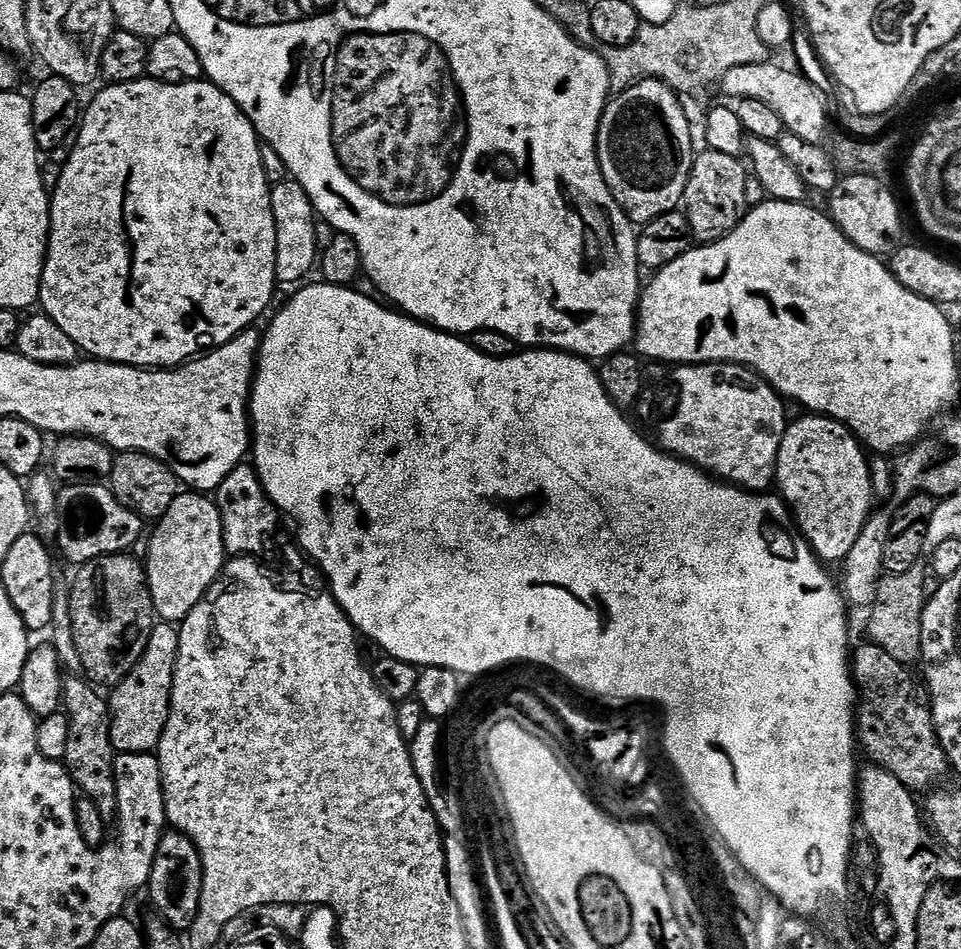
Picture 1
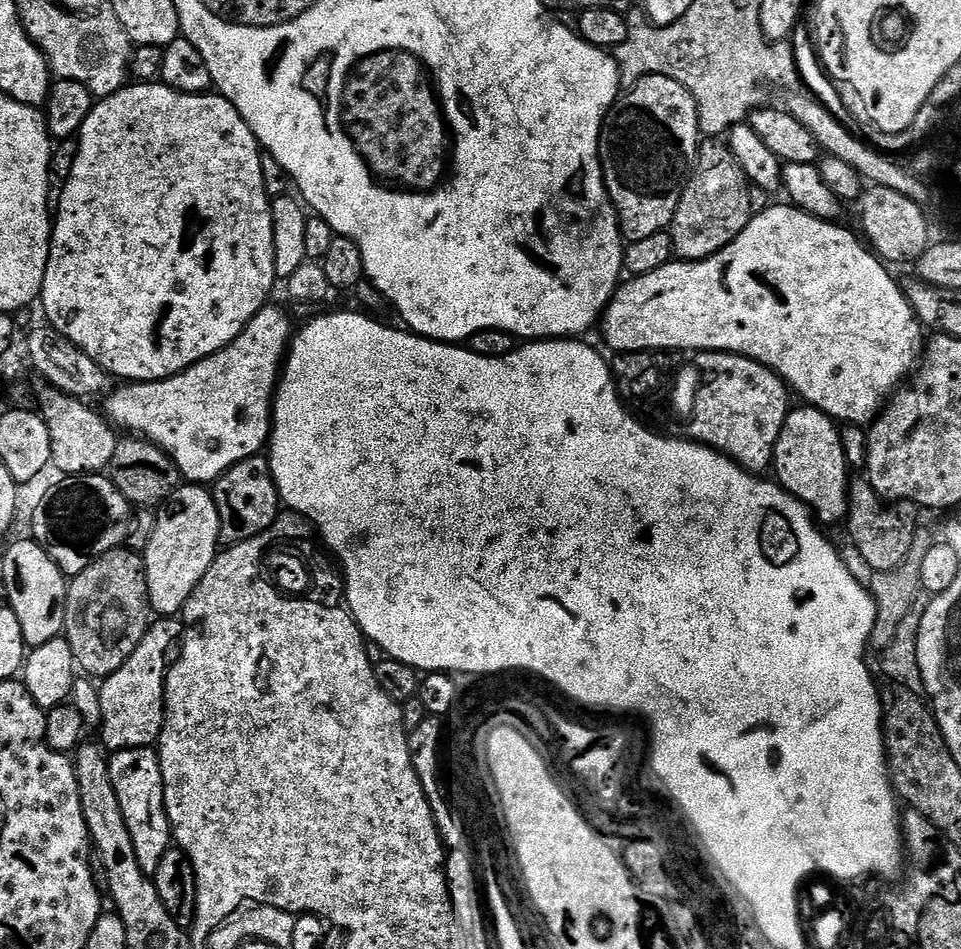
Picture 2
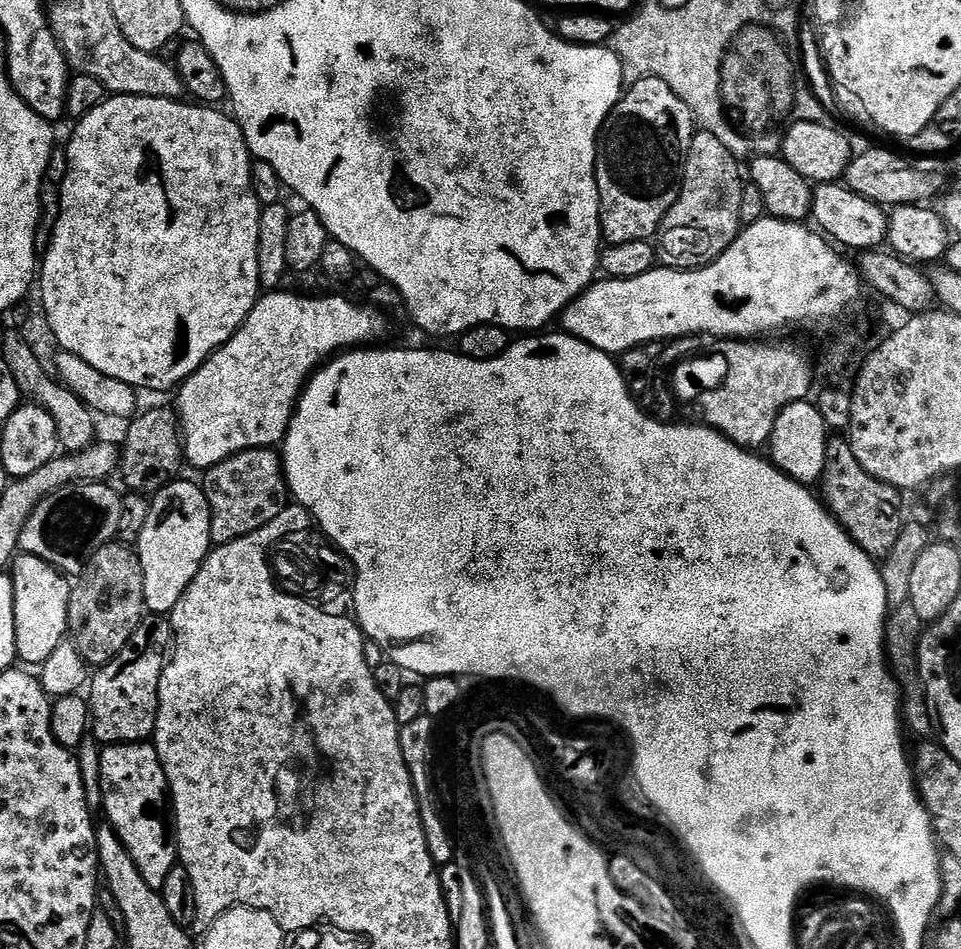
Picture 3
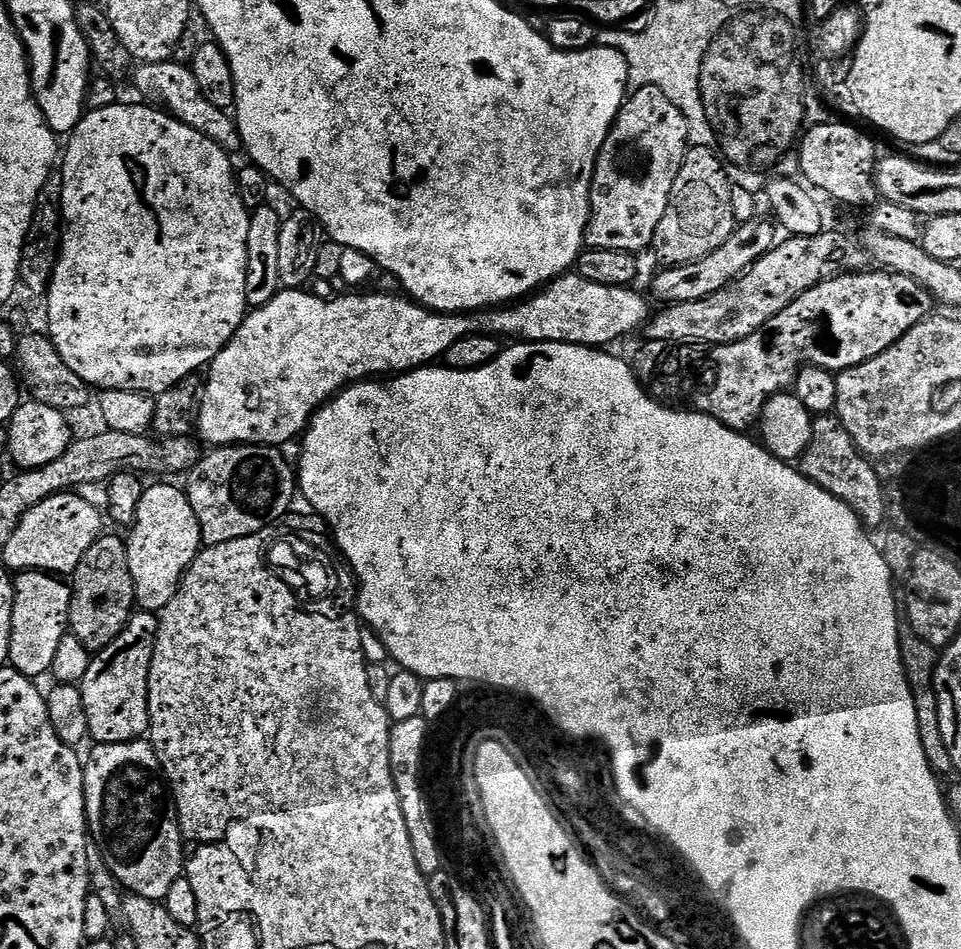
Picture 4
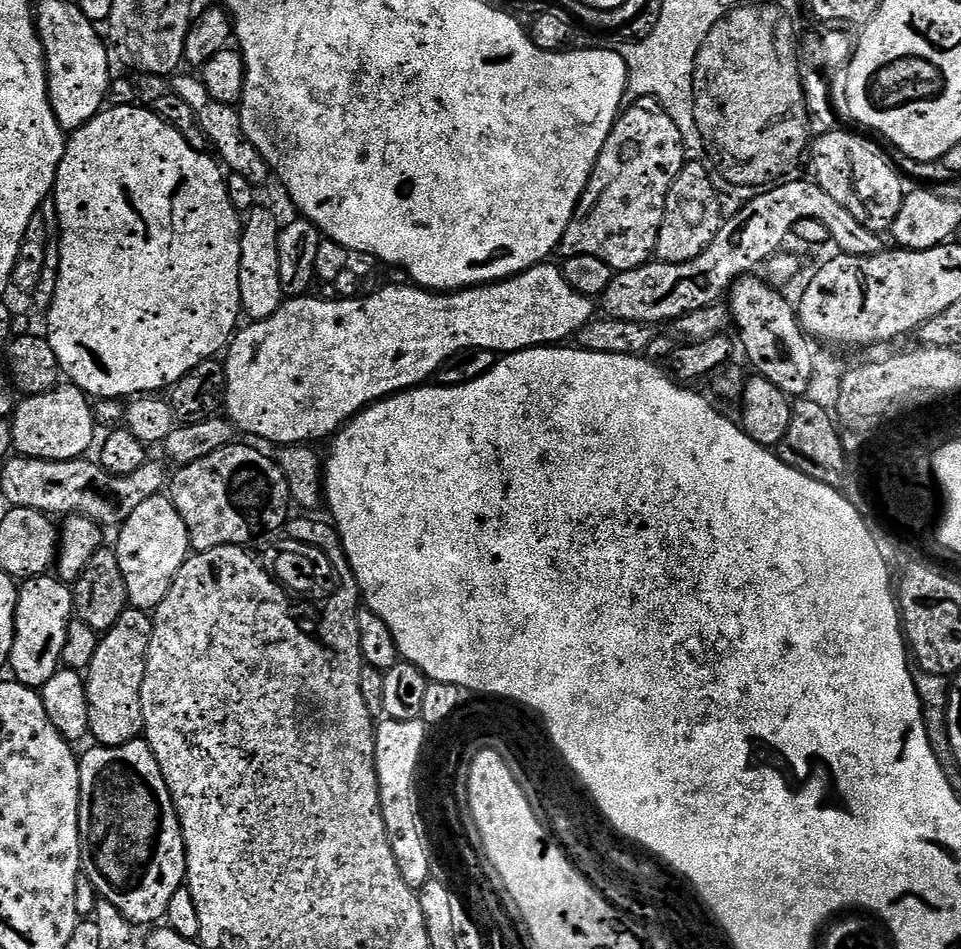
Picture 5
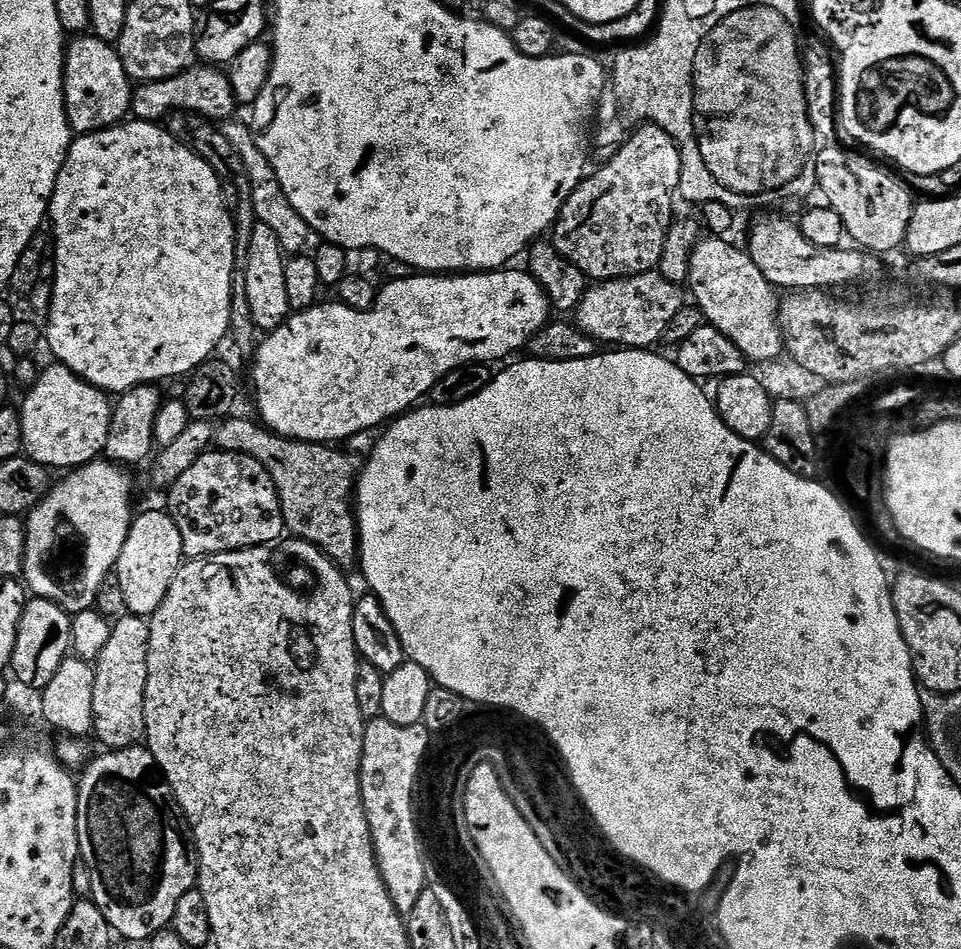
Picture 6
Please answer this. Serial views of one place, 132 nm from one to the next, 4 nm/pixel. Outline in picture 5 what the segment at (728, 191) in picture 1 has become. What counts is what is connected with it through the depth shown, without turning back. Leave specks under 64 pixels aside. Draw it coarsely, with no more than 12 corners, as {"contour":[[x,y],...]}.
{"contour":[[689,161],[668,192],[655,259],[708,248],[724,219],[711,173]]}

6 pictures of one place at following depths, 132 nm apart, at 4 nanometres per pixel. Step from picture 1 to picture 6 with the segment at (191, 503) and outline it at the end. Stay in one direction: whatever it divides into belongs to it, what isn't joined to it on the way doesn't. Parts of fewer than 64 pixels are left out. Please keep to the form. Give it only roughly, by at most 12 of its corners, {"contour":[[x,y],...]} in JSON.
{"contour":[[167,511],[139,513],[114,569],[151,618],[185,560]]}

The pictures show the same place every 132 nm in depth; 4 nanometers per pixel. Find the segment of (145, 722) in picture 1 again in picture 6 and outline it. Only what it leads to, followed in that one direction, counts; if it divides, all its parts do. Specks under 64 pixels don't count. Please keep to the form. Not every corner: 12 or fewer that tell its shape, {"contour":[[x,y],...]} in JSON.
{"contour":[[125,614],[94,662],[105,749],[145,739],[150,623]]}

